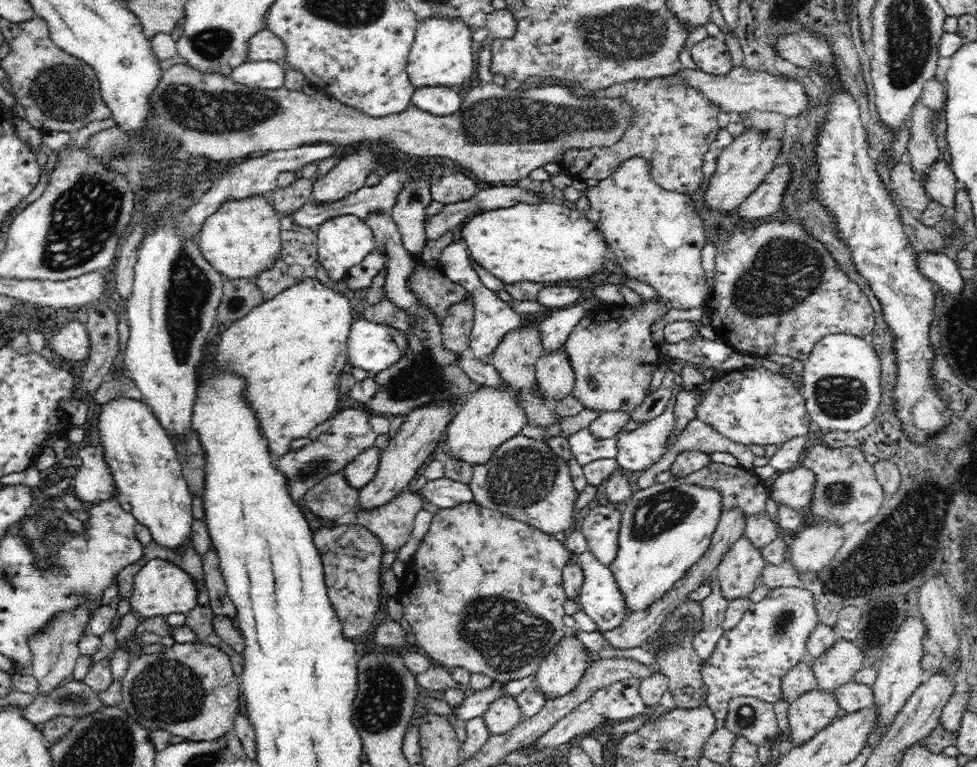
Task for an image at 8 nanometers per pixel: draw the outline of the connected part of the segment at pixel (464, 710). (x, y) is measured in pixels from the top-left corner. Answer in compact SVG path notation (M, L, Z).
M495 682L491 688L482 690L481 692L469 692L464 702L460 706L454 707L453 715L447 717L447 719L455 724L457 721L465 722L470 720L470 718L483 716L484 712L488 710L489 705L504 695L504 685Z

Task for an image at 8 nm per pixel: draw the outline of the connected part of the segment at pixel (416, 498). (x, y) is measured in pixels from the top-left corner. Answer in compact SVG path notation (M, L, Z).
M410 488L385 504L354 510L354 519L382 540L384 552L394 552L410 538L423 501L420 492Z

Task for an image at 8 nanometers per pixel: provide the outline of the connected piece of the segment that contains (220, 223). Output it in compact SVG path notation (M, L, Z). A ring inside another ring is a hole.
M264 193L222 202L220 209L202 225L196 237L204 258L228 279L254 280L272 268L281 251L281 216L275 202L264 199Z

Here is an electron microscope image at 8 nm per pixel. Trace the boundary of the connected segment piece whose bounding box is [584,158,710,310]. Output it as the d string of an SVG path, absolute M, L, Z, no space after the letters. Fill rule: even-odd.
M640 158L624 162L612 176L600 180L597 186L588 187L584 194L590 203L585 216L604 235L610 251L614 252L618 264L630 279L648 282L660 297L671 304L671 308L678 310L698 308L709 300L709 288L706 287L700 260L700 251L706 241L704 228L707 222L702 221L700 214L696 213L690 194L666 191L653 183L648 176L648 164Z

